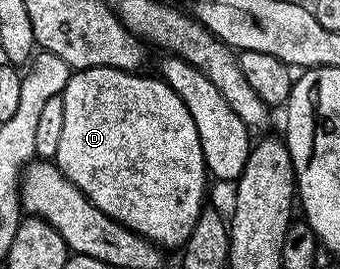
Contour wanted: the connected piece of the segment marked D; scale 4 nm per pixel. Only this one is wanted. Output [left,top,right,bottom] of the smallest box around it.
[53,67,209,248]

